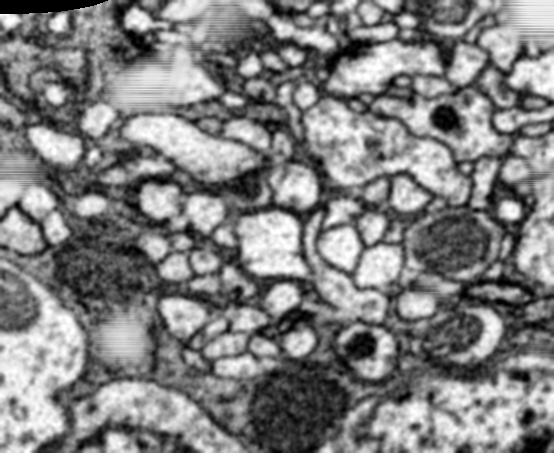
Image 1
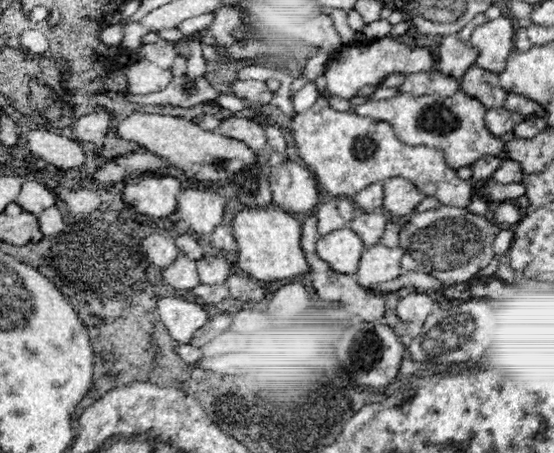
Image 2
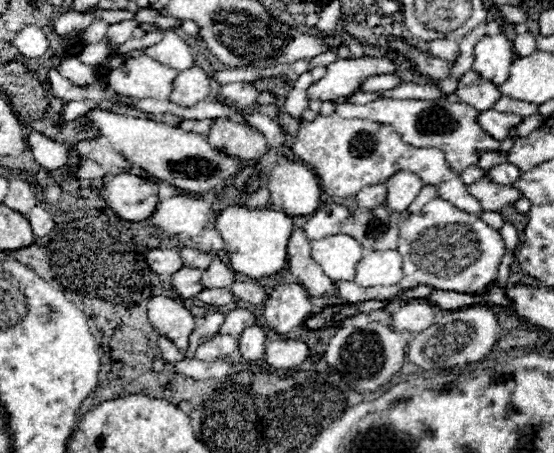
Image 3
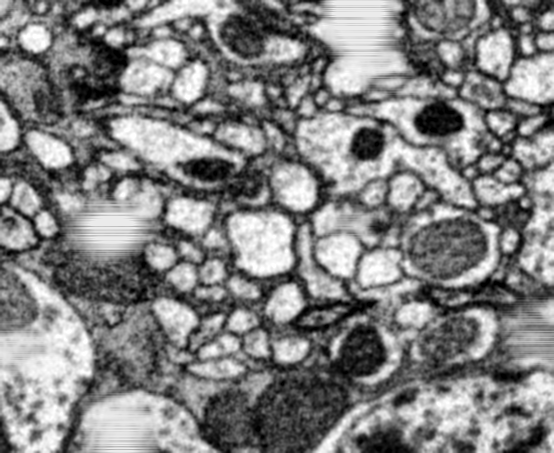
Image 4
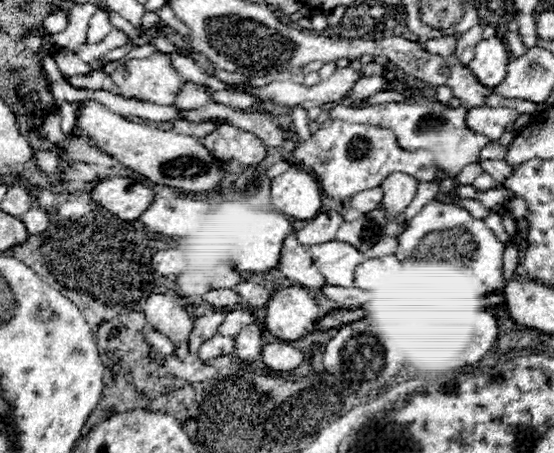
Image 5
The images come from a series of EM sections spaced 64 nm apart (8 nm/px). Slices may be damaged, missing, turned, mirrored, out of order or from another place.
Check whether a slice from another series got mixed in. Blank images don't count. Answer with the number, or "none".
none

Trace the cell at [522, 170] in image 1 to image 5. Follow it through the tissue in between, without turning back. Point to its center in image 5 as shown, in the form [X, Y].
[499, 171]

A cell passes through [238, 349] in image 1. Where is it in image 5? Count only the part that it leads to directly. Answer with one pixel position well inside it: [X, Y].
[220, 346]

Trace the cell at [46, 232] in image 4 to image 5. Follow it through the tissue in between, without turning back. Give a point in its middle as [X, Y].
[37, 221]

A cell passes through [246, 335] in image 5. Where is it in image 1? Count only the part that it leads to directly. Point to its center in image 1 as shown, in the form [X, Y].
[260, 346]

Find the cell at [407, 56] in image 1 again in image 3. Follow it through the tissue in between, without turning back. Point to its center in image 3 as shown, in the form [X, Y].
[343, 78]

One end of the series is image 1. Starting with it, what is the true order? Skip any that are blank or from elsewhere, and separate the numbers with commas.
1, 2, 4, 3, 5

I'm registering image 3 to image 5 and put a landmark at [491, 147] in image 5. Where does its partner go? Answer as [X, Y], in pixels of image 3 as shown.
[494, 150]

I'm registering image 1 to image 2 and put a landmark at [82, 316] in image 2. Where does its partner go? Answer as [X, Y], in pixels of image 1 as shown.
[84, 319]

